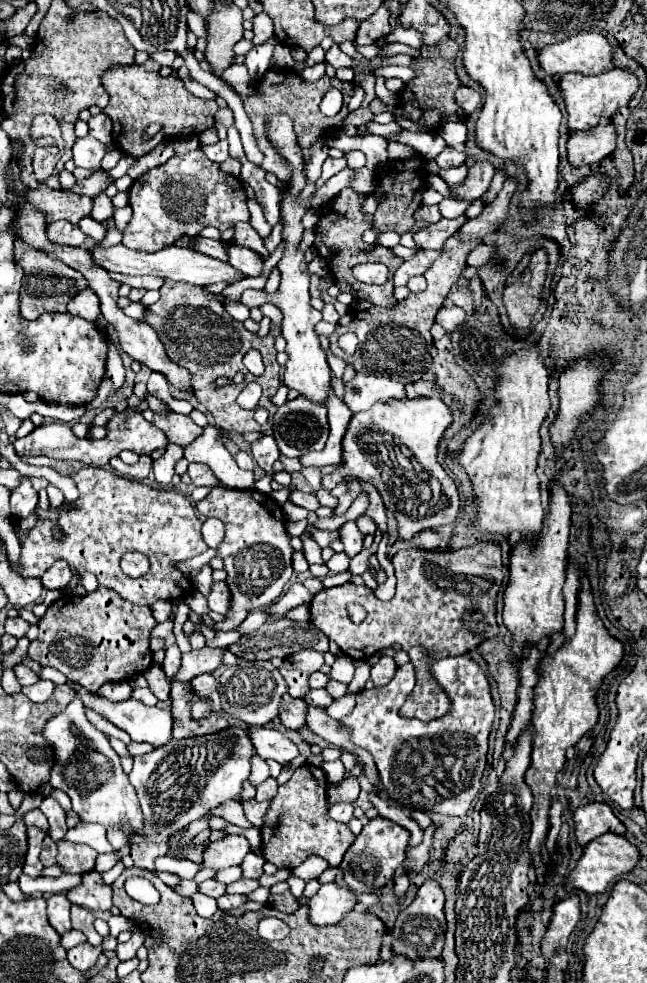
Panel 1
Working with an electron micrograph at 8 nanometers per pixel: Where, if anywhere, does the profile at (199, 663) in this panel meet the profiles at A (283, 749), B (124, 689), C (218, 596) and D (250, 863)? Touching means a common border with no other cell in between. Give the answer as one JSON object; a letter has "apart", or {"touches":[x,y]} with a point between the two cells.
{"A":"apart","B":"apart","C":"apart","D":"apart"}

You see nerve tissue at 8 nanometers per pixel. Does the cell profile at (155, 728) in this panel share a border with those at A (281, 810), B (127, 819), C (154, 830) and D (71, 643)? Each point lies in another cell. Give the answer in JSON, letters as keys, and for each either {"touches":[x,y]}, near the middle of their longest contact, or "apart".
{"A":"apart","B":{"touches":[81,701]},"C":{"touches":[164,743]},"D":{"touches":[85,687]}}

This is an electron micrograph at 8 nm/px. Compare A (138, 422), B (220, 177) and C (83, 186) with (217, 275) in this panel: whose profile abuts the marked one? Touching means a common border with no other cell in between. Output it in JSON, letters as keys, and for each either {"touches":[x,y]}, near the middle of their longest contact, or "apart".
{"A":"apart","B":{"touches":[143,250]},"C":"apart"}

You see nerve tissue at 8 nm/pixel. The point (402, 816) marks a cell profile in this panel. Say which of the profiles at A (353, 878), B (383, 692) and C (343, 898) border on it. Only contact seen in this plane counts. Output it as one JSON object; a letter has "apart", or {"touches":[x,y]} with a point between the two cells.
{"A":{"touches":[401,827]},"B":{"touches":[398,802]},"C":"apart"}

